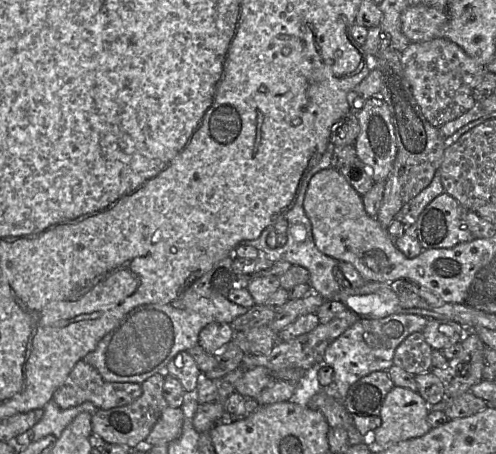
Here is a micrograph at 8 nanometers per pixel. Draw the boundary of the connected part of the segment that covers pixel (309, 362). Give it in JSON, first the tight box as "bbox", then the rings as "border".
{"bbox":[240,308,360,374],"border":[[[347,308],[328,323],[319,323],[313,330],[305,334],[289,341],[279,340],[267,354],[245,354],[240,367],[247,370],[253,367],[263,366],[272,374],[287,368],[300,368],[306,371],[306,373],[312,373],[323,363],[326,348],[359,318],[360,316],[358,314]]]}

